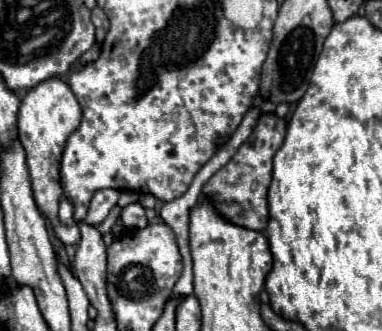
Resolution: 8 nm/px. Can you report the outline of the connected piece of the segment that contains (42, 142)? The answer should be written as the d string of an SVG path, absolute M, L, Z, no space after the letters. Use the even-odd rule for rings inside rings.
M58 76L48 78L38 86L34 86L32 90L28 90L22 98L22 106L18 112L18 140L26 150L26 164L30 172L34 200L40 212L52 220L54 232L64 244L76 244L80 240L80 228L76 224L64 226L58 222L58 204L62 198L60 158L68 136L80 126L80 122L82 122L80 104L76 102L76 96L72 94L70 86Z

